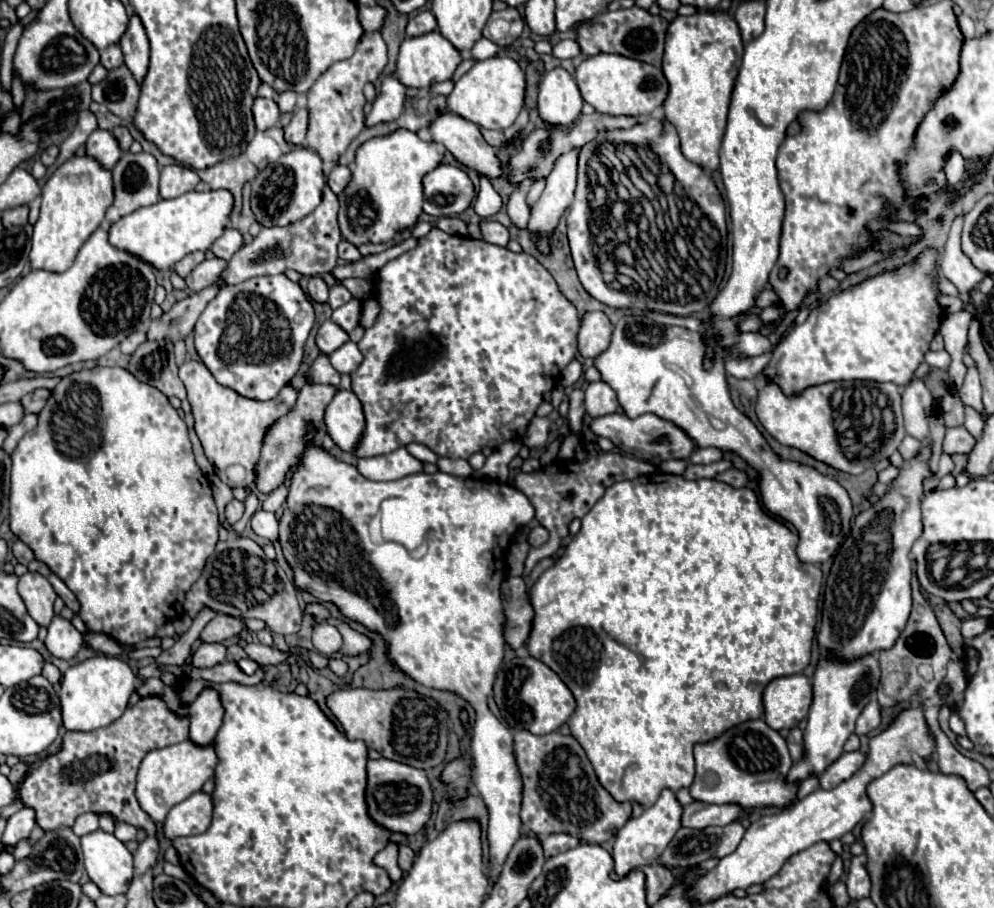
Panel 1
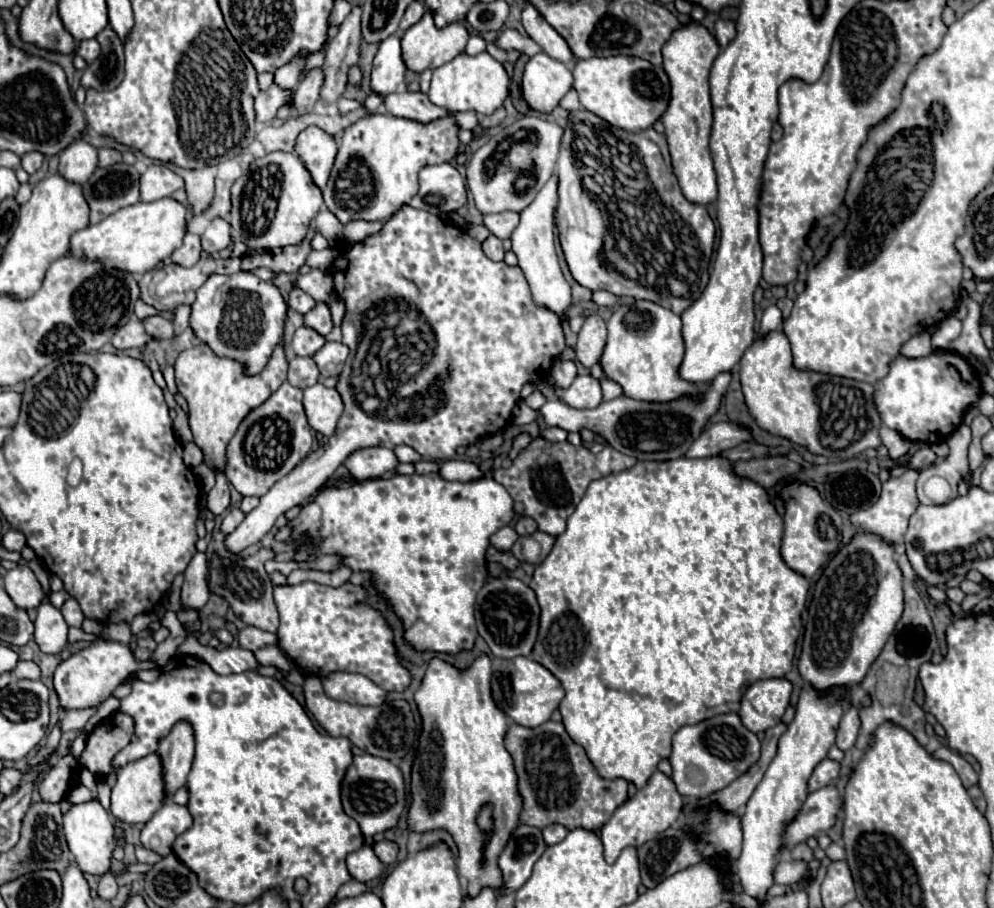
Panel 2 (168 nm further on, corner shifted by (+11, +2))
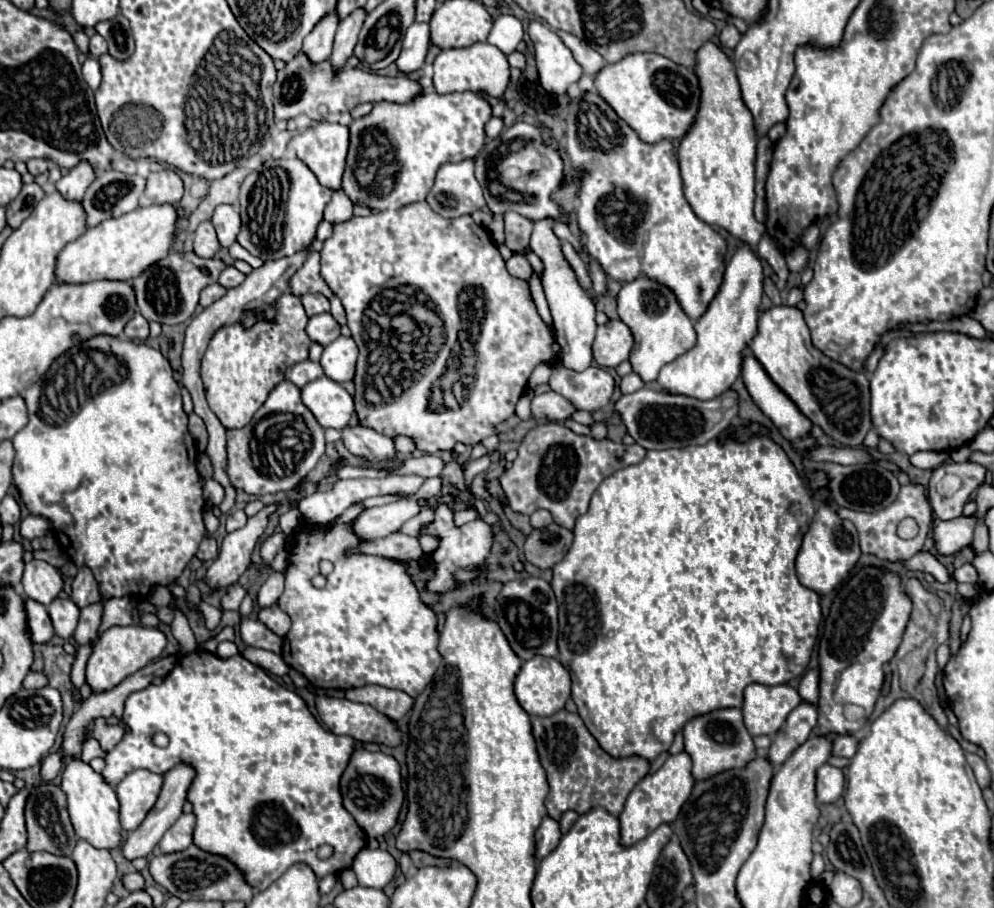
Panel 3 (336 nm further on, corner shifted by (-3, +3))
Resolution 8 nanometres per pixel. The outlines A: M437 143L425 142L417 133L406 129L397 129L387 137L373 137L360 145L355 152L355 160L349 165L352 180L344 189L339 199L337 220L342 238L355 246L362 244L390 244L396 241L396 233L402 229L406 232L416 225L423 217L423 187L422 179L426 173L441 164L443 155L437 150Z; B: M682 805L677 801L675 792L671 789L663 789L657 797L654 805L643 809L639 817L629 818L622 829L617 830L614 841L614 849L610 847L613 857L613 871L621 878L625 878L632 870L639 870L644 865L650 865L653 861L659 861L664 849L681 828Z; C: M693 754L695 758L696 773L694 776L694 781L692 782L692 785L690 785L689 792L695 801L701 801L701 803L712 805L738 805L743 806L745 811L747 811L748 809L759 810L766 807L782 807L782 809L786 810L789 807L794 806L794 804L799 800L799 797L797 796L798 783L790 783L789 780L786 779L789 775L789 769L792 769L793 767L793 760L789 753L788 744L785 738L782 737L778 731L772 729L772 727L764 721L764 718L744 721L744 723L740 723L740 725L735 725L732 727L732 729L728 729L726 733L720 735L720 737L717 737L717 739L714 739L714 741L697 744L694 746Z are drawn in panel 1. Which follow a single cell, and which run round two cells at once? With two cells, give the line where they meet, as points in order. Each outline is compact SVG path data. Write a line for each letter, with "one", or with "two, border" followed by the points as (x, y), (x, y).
A: one
B: one
C: one

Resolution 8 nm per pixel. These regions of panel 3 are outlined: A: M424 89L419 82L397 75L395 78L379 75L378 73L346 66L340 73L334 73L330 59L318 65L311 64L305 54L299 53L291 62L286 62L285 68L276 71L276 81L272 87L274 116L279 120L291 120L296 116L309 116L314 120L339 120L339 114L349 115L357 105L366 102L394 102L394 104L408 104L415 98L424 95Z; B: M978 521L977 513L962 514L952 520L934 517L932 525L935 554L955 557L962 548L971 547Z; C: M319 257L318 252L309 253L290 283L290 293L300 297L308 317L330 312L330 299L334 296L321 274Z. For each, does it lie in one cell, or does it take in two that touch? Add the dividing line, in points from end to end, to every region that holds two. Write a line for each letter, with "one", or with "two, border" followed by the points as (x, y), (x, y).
A: one
B: one
C: two, border (300, 297), (307, 292), (317, 292), (322, 293), (329, 299)

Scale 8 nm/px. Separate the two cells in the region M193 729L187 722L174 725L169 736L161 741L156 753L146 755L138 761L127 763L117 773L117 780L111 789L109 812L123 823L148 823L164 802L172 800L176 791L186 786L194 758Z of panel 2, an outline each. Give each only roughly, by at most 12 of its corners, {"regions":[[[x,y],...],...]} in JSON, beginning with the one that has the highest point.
{"regions":[[[174,725],[161,741],[165,802],[186,786],[194,751],[193,729]],[[158,753],[127,763],[111,789],[109,812],[148,823],[165,802]]]}

